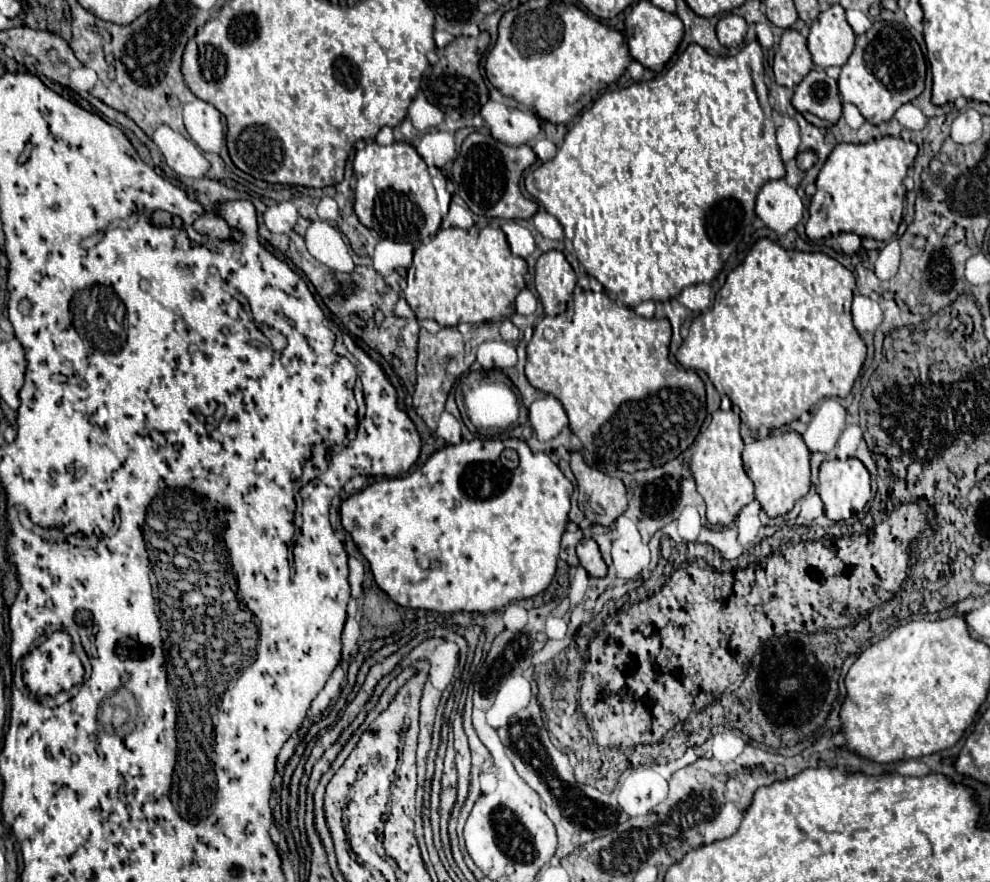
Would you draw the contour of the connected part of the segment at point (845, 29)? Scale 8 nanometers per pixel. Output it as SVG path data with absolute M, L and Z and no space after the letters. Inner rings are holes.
M831 5L827 11L811 23L807 37L813 63L827 69L831 65L843 65L855 47L855 33L845 19L841 5Z

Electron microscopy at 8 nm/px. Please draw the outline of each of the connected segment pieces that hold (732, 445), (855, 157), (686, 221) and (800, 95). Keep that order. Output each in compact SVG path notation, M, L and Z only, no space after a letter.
M715 411L709 427L699 433L693 449L691 471L697 483L697 491L707 503L707 521L713 525L729 525L737 513L751 503L753 497L753 481L747 477L741 461L743 439L740 435L740 416L733 411Z
M881 137L879 141L869 141L861 145L841 143L833 149L833 153L827 157L819 177L817 177L817 193L811 197L809 205L809 221L805 225L809 239L823 239L827 235L837 235L843 231L857 233L859 237L871 237L875 241L885 241L891 235L897 233L897 227L901 223L903 215L903 199L905 199L905 187L903 179L917 155L915 143L905 143L903 139L895 137Z
M757 41L747 43L735 57L713 57L699 45L689 45L685 53L679 55L675 65L661 77L655 77L649 83L635 83L623 91L605 93L595 105L581 115L581 119L567 131L563 145L559 147L555 159L543 163L535 171L525 177L525 189L539 201L543 207L559 219L565 229L565 237L573 243L575 253L587 275L595 277L607 293L615 295L615 299L627 307L635 307L641 301L669 301L677 297L685 287L697 283L711 283L719 269L725 263L725 255L729 257L739 241L743 239L743 219L745 227L755 219L755 195L759 189L771 181L785 177L785 165L781 161L779 147L775 141L775 125L773 125L773 109L769 105L769 91L765 85L763 71L763 53Z
M811 71L793 95L793 107L815 127L833 127L841 117L841 97L837 81L825 71Z

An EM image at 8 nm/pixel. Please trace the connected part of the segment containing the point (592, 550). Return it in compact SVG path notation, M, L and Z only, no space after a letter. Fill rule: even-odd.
M587 537L581 539L577 545L577 555L579 555L581 565L587 569L587 573L591 577L605 577L607 575L607 565L601 557L599 545L593 539L587 539Z

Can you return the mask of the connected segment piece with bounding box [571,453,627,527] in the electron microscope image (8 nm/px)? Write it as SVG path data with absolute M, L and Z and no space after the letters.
M571 453L571 471L579 485L579 507L589 521L609 527L625 513L627 491L621 479L591 469L579 453Z

